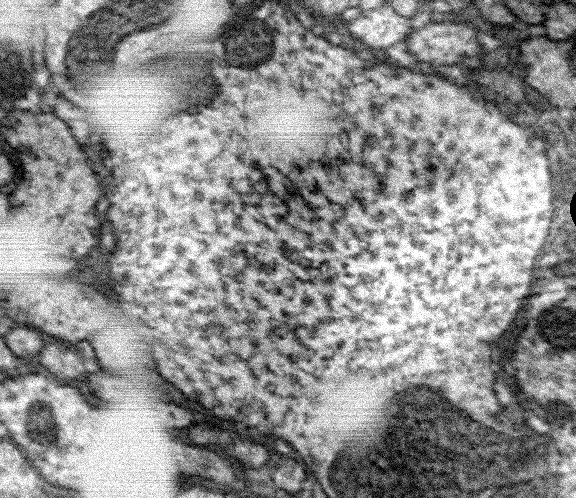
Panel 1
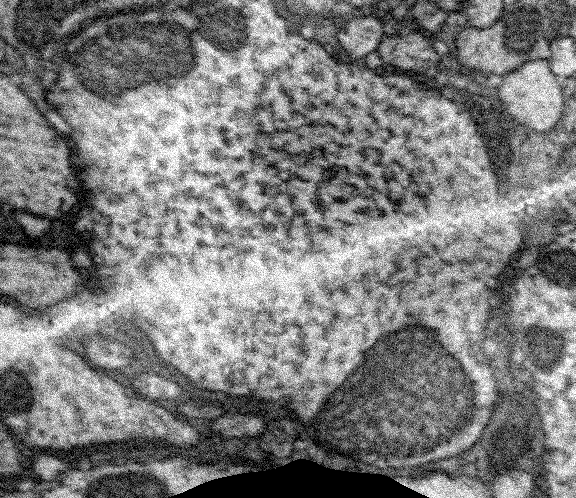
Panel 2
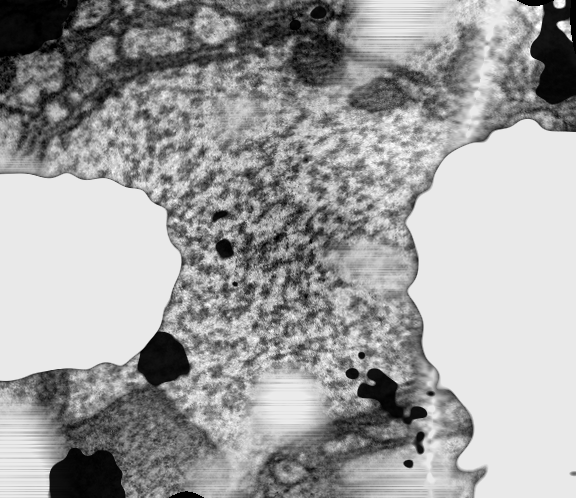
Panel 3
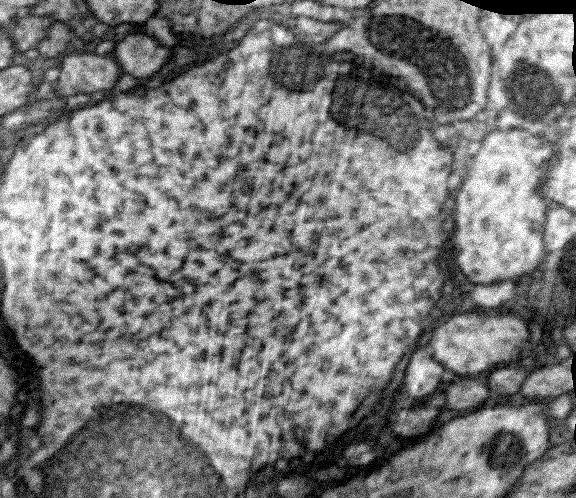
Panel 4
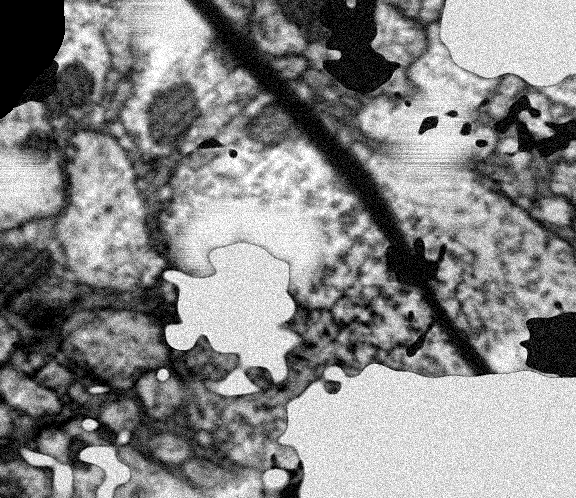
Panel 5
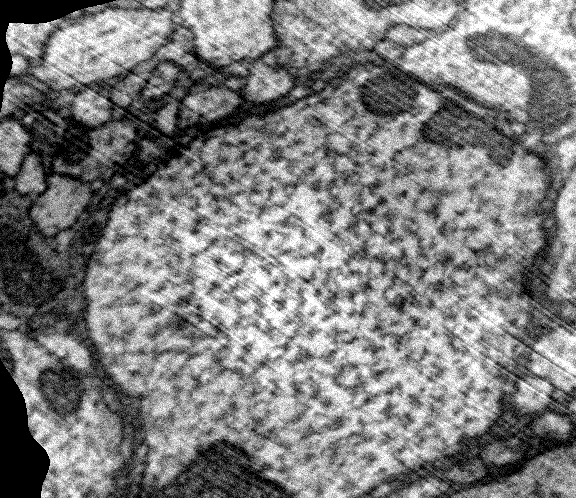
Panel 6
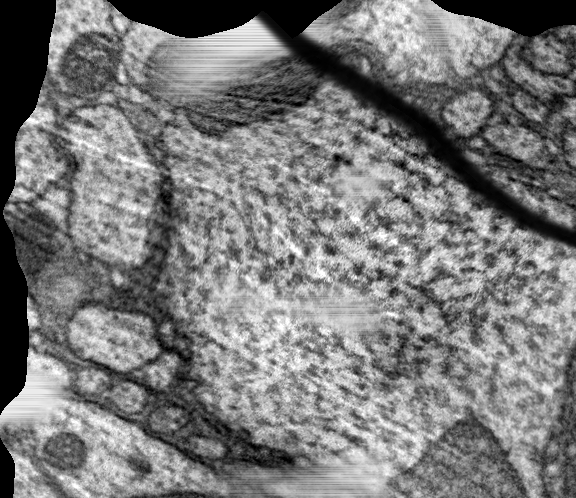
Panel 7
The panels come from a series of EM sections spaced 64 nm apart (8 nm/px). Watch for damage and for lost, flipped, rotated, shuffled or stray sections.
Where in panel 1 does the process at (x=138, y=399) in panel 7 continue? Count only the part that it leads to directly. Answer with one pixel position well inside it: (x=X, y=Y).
(x=59, y=361)

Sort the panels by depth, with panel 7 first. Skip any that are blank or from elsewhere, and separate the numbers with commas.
7, 2, 4, 1, 6, 3, 5

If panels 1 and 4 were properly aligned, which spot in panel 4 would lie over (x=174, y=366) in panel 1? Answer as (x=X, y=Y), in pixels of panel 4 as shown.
(x=363, y=394)

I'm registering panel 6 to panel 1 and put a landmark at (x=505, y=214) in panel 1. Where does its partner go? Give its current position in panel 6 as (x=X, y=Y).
(x=144, y=252)

